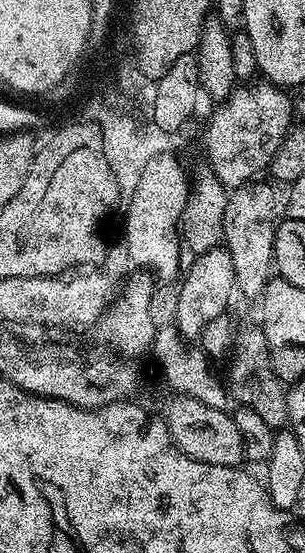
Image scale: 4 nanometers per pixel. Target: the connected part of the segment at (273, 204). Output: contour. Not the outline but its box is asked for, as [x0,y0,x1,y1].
[222,182,283,299]

